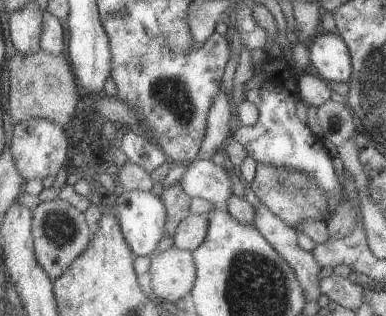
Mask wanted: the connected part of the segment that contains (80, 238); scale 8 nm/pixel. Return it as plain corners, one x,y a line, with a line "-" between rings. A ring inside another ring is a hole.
55,198
40,203
33,211
33,216
33,237
35,237
37,258
41,267
55,281
69,269
69,265
72,265
77,257
89,249
94,235
85,221
85,213
63,199

